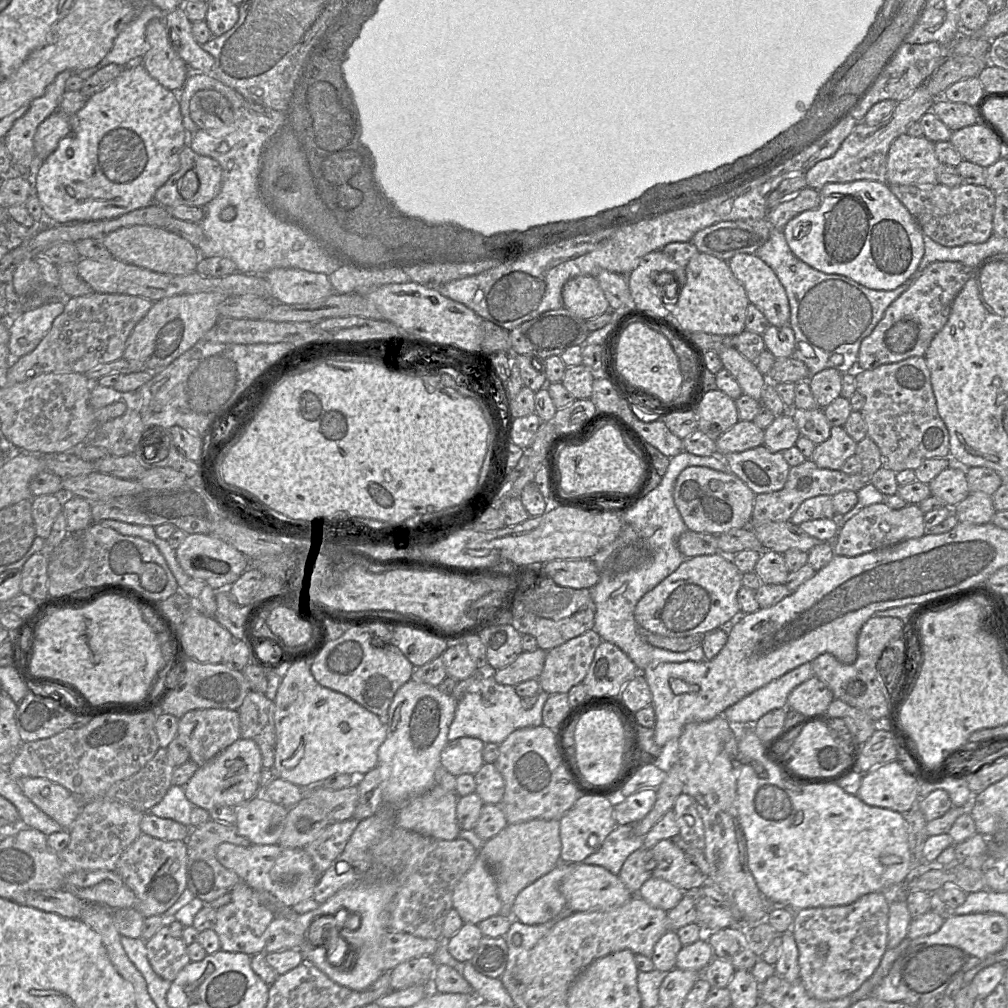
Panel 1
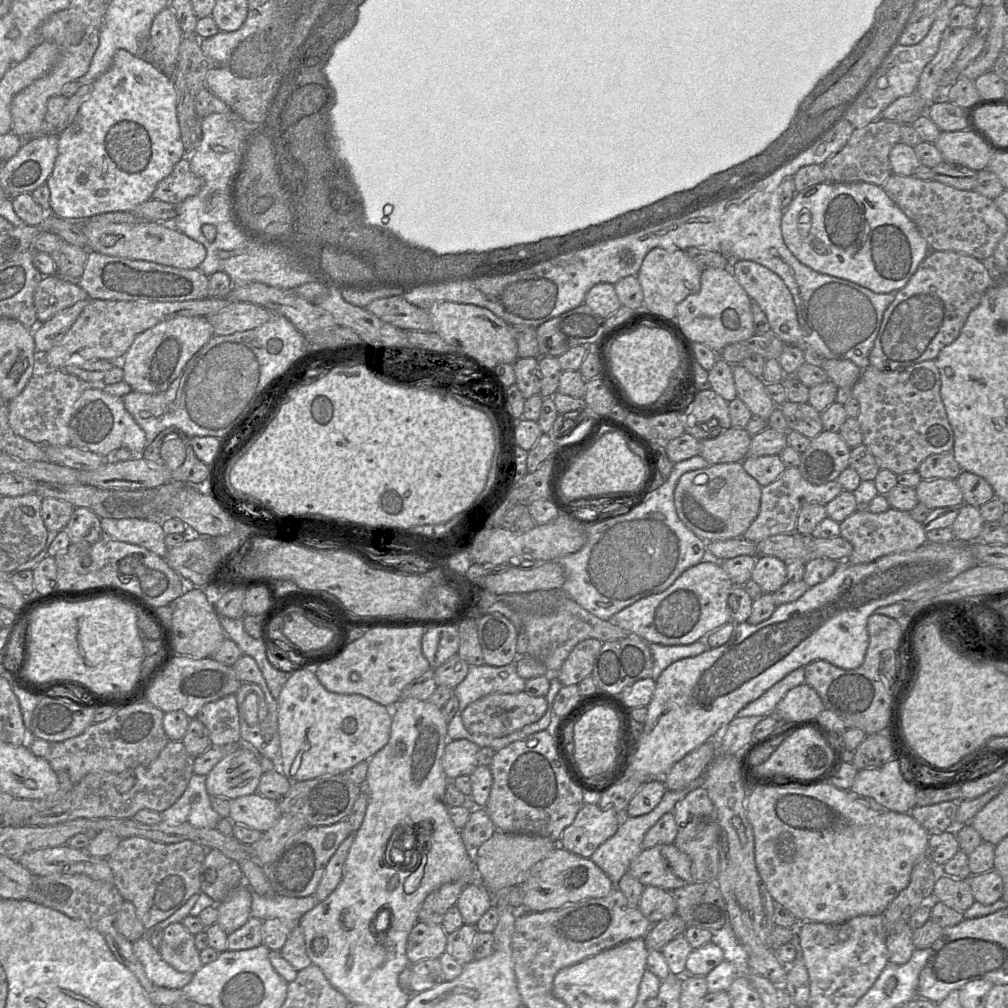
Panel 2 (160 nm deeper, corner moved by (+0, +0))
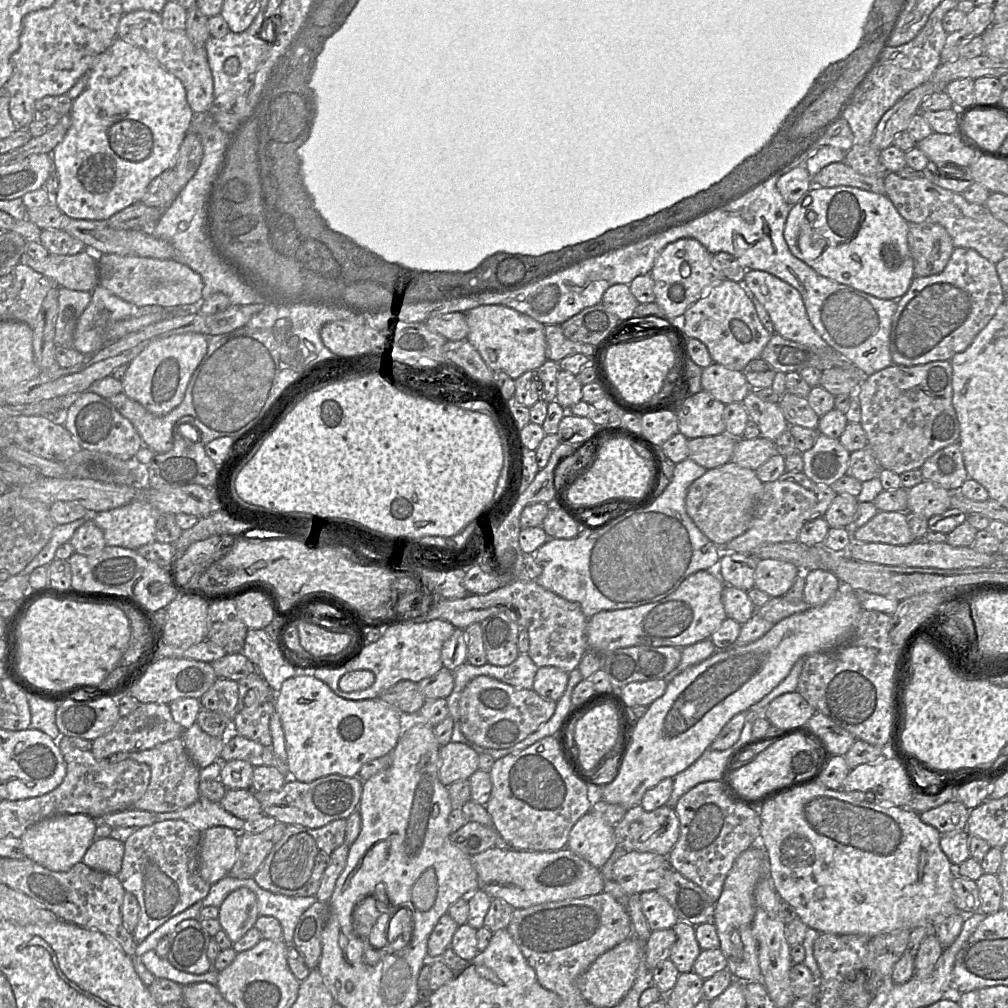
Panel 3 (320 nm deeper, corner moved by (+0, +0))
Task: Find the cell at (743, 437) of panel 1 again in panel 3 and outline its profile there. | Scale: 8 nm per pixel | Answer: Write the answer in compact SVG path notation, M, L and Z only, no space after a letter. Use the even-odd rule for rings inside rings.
M727 433L689 439L688 458L707 470L714 469L732 460L736 442Z

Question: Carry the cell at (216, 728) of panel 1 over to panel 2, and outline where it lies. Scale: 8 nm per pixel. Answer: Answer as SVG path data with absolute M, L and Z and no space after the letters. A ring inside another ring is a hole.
M236 694L205 704L195 718L207 728L211 746L237 744L241 741Z

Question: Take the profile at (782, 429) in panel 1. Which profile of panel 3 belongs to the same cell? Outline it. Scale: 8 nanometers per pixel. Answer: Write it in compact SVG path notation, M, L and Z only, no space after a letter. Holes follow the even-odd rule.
M759 436L753 439L737 438L731 461L743 468L756 471L775 452L775 443Z

